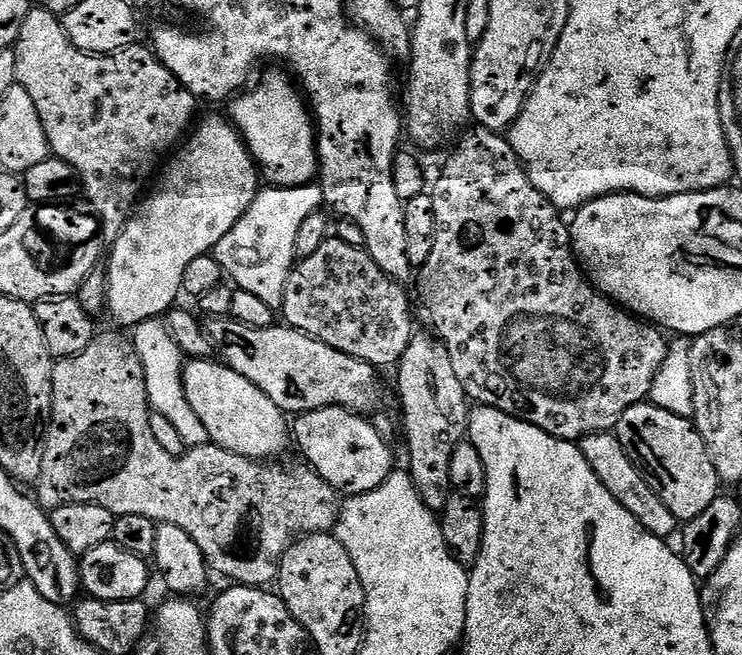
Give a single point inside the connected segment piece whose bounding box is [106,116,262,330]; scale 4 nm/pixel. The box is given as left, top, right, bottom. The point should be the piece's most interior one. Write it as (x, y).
(207, 187)

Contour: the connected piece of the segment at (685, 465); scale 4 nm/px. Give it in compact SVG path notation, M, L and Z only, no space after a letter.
M651 402L635 404L622 414L614 435L622 442L630 462L634 462L636 469L644 475L654 494L666 502L677 522L698 518L698 514L702 514L702 510L721 495L718 470L714 470L706 442L702 442L689 417L670 414L670 410L662 410Z

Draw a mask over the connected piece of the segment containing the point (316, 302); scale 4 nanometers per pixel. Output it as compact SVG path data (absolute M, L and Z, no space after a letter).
M329 238L314 250L314 254L297 259L286 282L282 320L287 327L310 334L318 338L318 342L326 342L326 346L334 346L334 350L342 354L350 354L378 370L391 369L399 364L402 354L406 354L406 346L410 346L414 335L412 304L404 288L407 287L401 281L385 274L364 248Z

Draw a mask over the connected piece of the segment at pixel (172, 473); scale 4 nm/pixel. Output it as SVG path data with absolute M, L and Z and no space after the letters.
M101 331L82 350L82 354L74 354L65 360L56 360L52 365L52 419L48 421L48 430L44 442L44 457L42 458L42 474L36 479L34 485L34 496L41 508L51 510L61 508L67 504L93 504L102 506L102 510L110 510L112 515L125 516L126 514L142 514L146 518L155 520L157 525L173 524L182 526L194 542L204 552L208 559L208 567L213 573L225 576L232 584L245 584L251 588L263 588L277 583L280 575L280 563L286 554L286 550L297 539L302 536L309 536L315 532L332 532L336 527L336 520L340 517L341 497L313 468L303 463L292 464L289 468L283 468L280 462L261 462L251 460L245 456L239 456L233 452L225 452L223 448L205 446L185 451L183 456L166 454L154 438L154 430L150 430L150 418L152 412L146 394L146 374L142 370L142 358L138 358L138 350L132 345L127 335L116 332Z

